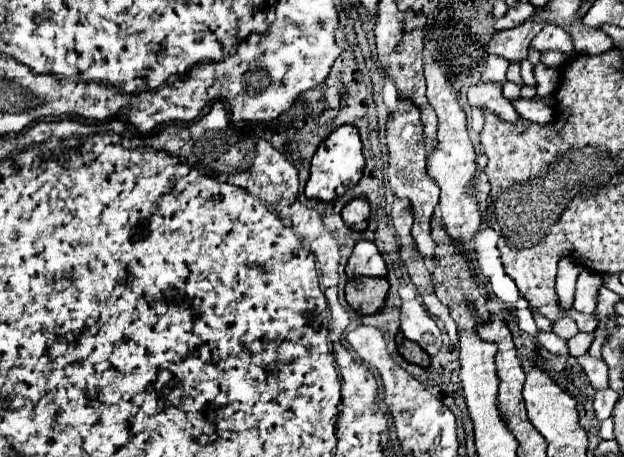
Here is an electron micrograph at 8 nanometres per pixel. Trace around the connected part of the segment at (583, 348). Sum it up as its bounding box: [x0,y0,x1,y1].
[567,332,593,358]

